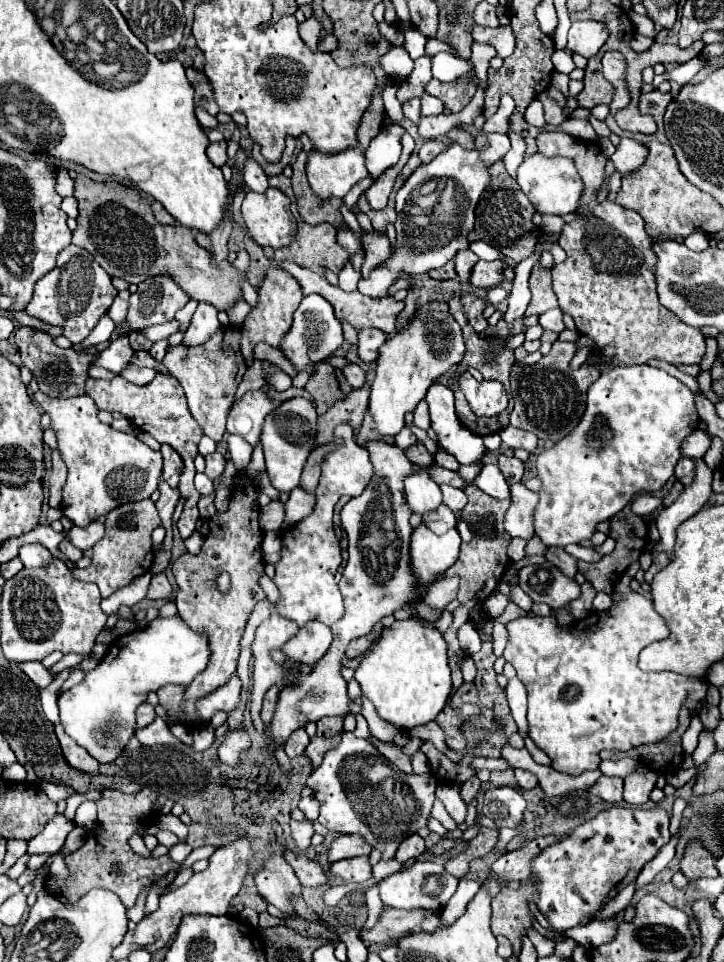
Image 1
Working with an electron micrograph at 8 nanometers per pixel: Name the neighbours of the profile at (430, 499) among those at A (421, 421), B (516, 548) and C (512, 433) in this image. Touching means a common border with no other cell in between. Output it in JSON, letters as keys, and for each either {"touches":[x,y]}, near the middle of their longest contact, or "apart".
{"A":"apart","B":"apart","C":"apart"}

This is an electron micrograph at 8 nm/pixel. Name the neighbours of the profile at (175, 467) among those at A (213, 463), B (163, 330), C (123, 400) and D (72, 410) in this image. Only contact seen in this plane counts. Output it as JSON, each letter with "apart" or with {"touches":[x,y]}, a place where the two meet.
{"A":"apart","B":"apart","C":{"touches":[179,457]},"D":{"touches":[162,463]}}

